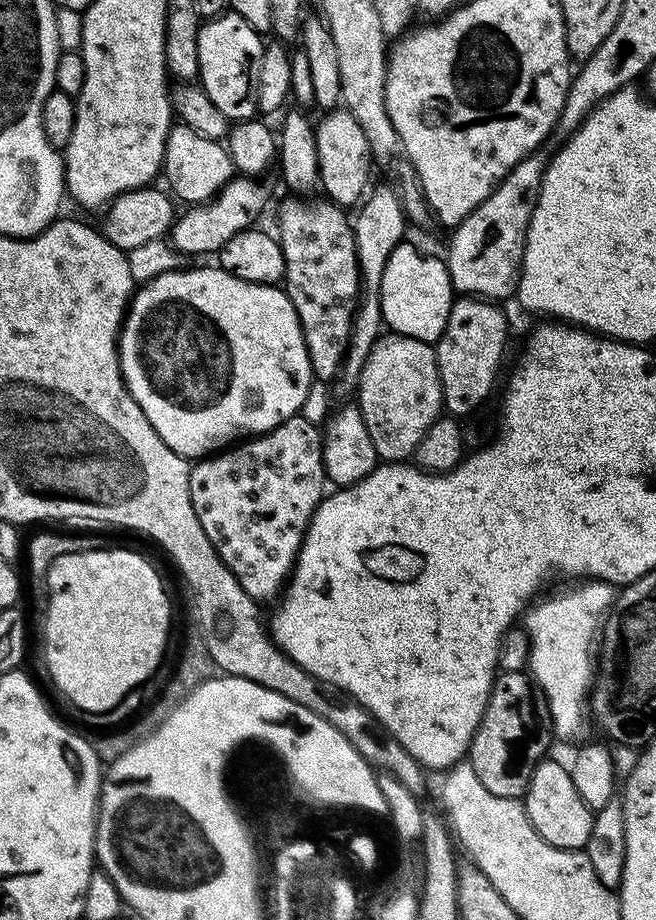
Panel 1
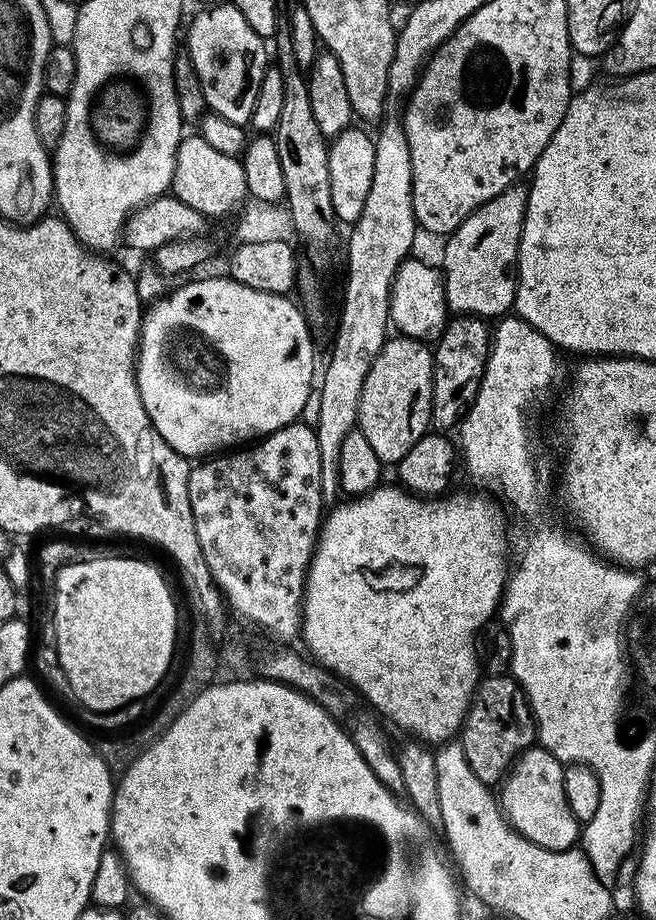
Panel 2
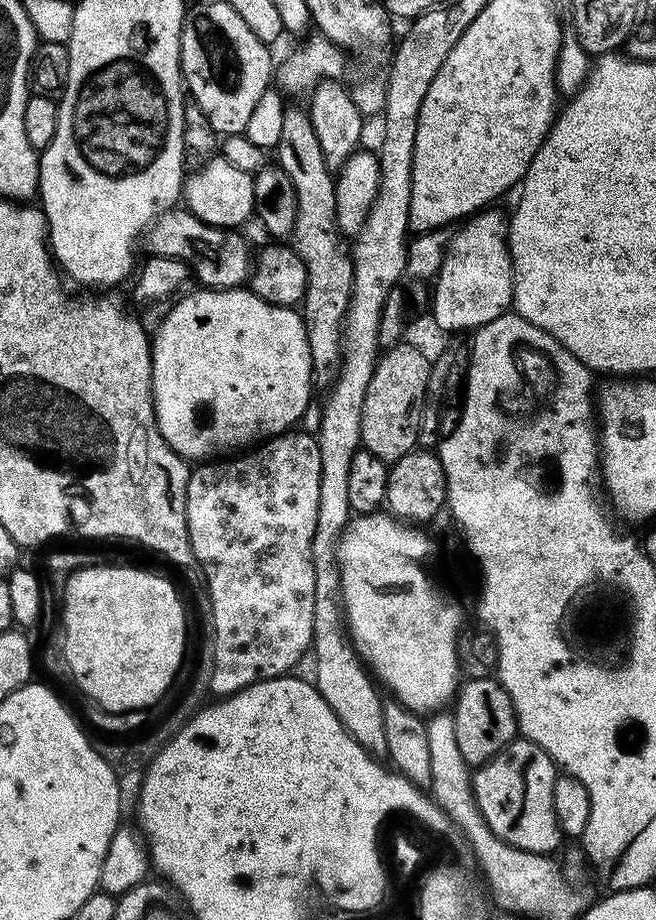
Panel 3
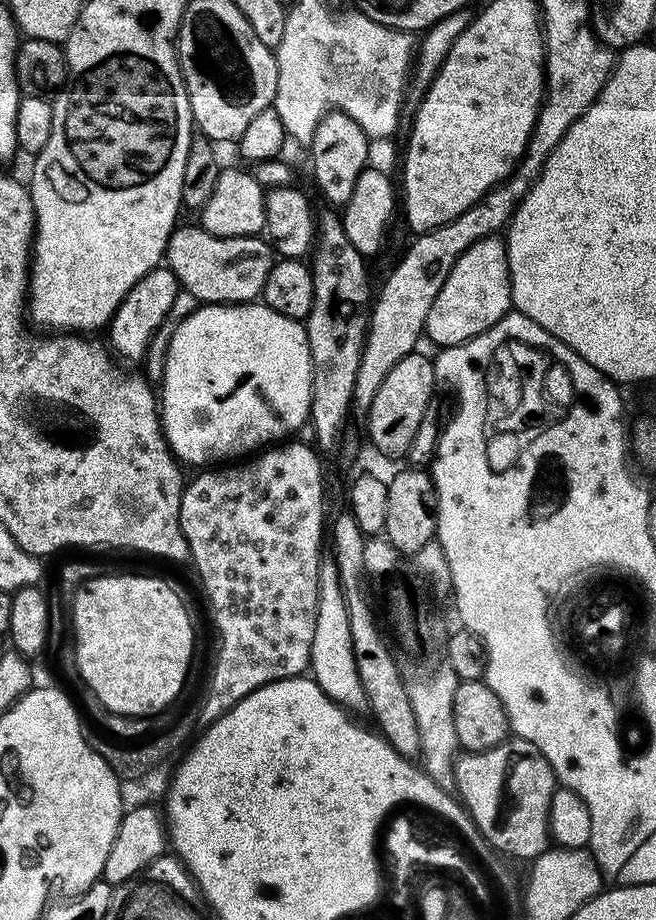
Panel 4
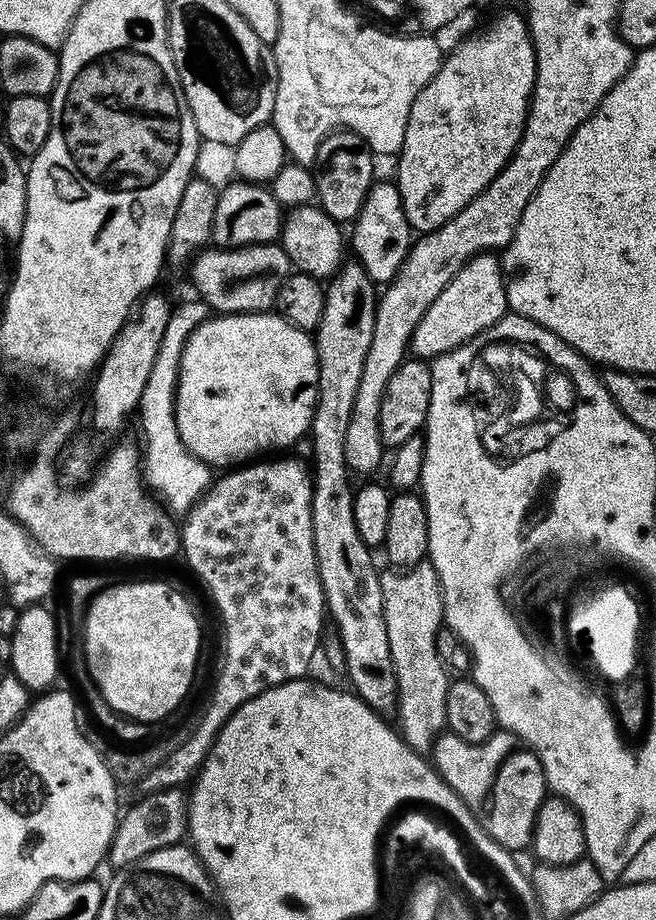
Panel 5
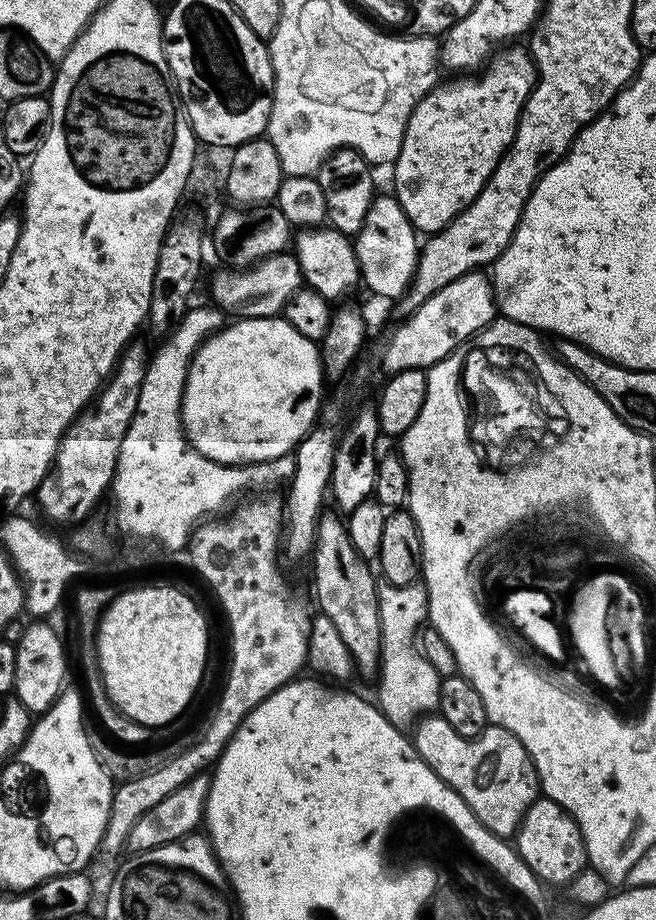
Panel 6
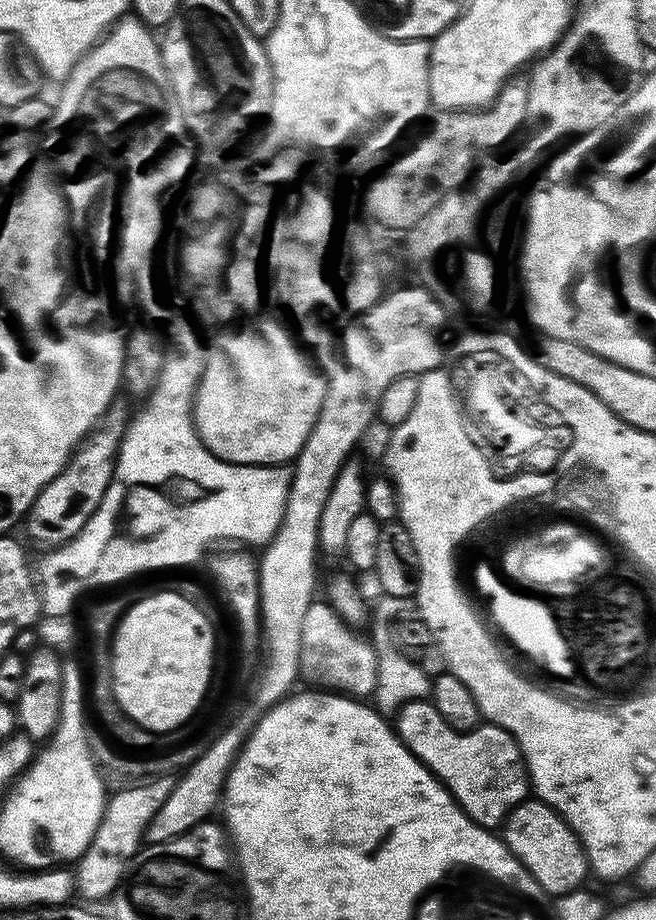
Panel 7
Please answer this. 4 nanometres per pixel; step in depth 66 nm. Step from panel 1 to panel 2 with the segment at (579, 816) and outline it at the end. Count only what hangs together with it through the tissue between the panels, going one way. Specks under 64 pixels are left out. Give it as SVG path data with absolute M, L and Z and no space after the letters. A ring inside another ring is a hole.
M533 746L516 757L515 764L498 788L500 810L509 826L522 834L522 838L555 852L577 847L582 836L581 821L574 818L566 802L564 769L565 765L556 760L554 754L545 748Z

